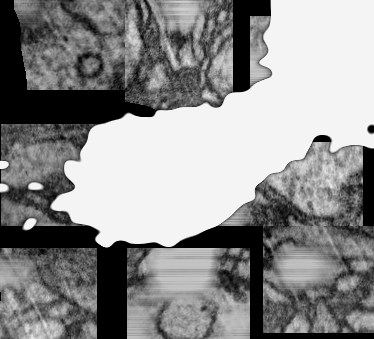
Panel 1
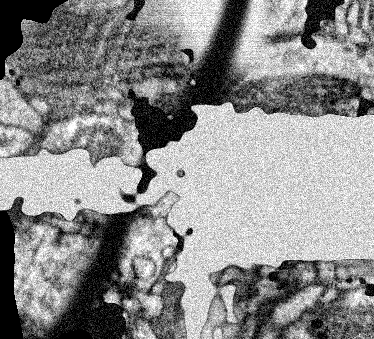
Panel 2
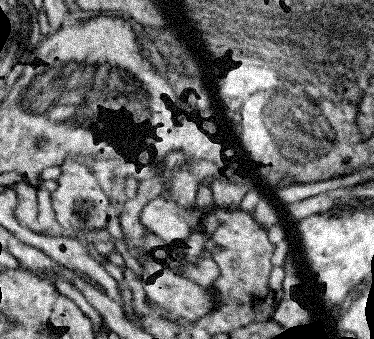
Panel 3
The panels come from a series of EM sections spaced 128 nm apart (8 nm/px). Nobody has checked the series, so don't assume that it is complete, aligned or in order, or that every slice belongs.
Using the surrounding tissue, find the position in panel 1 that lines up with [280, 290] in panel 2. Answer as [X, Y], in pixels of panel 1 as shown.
[222, 308]

